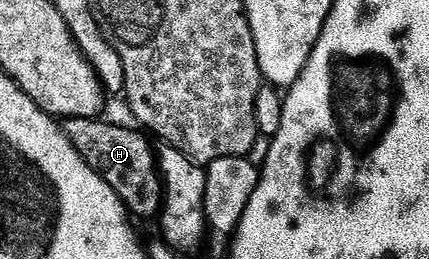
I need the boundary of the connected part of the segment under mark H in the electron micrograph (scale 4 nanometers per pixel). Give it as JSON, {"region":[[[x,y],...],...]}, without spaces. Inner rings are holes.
{"region":[[[66,118],[63,131],[75,152],[79,152],[85,163],[96,170],[104,182],[120,196],[130,215],[138,214],[141,218],[149,218],[152,214],[153,217],[160,215],[163,191],[157,172],[155,150],[152,145],[149,147],[150,139],[140,129],[128,130],[125,126],[101,121],[92,118]]]}

